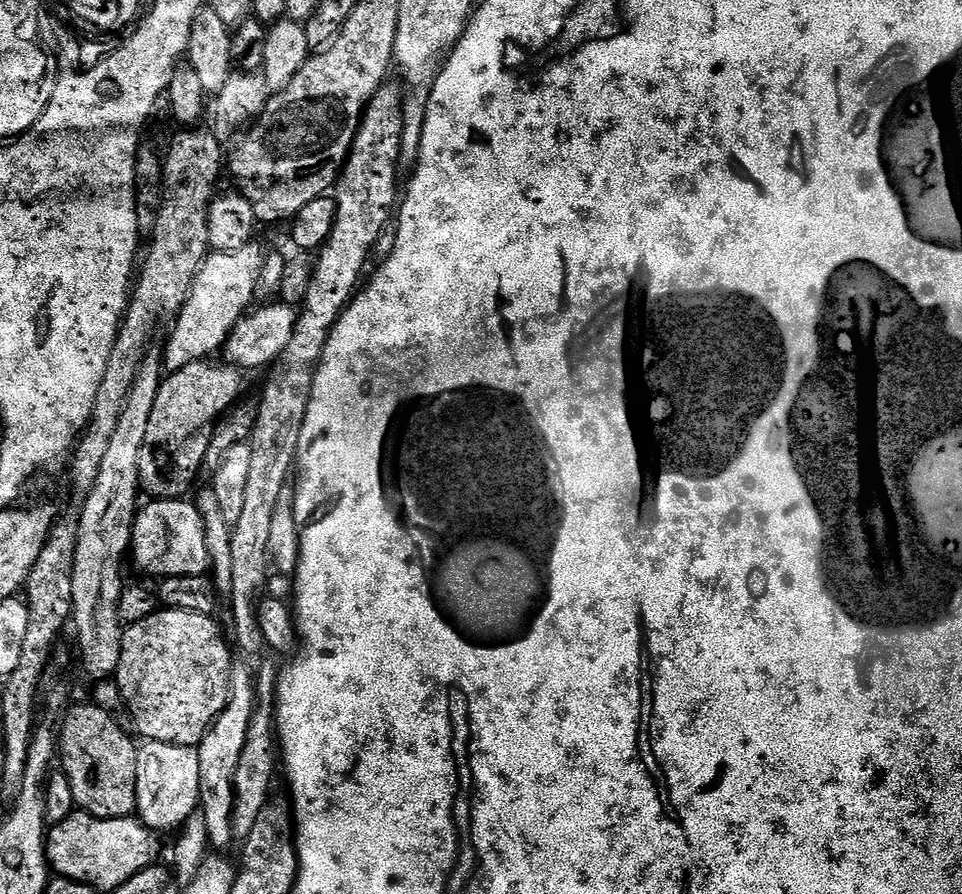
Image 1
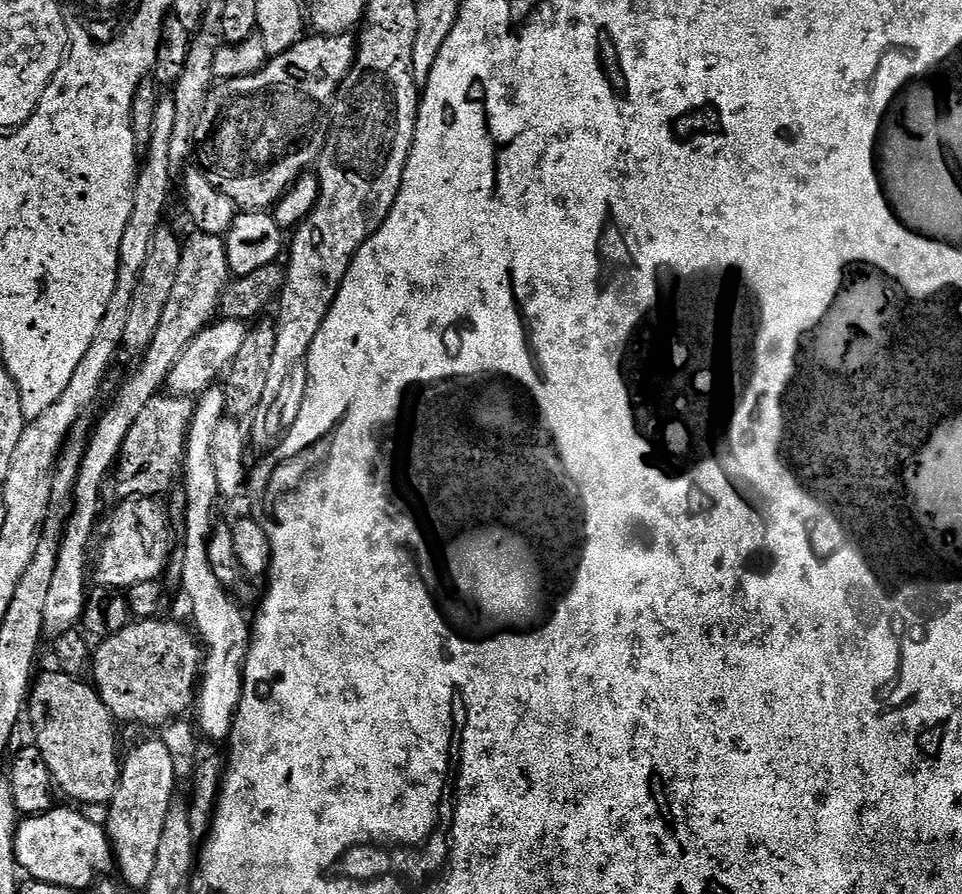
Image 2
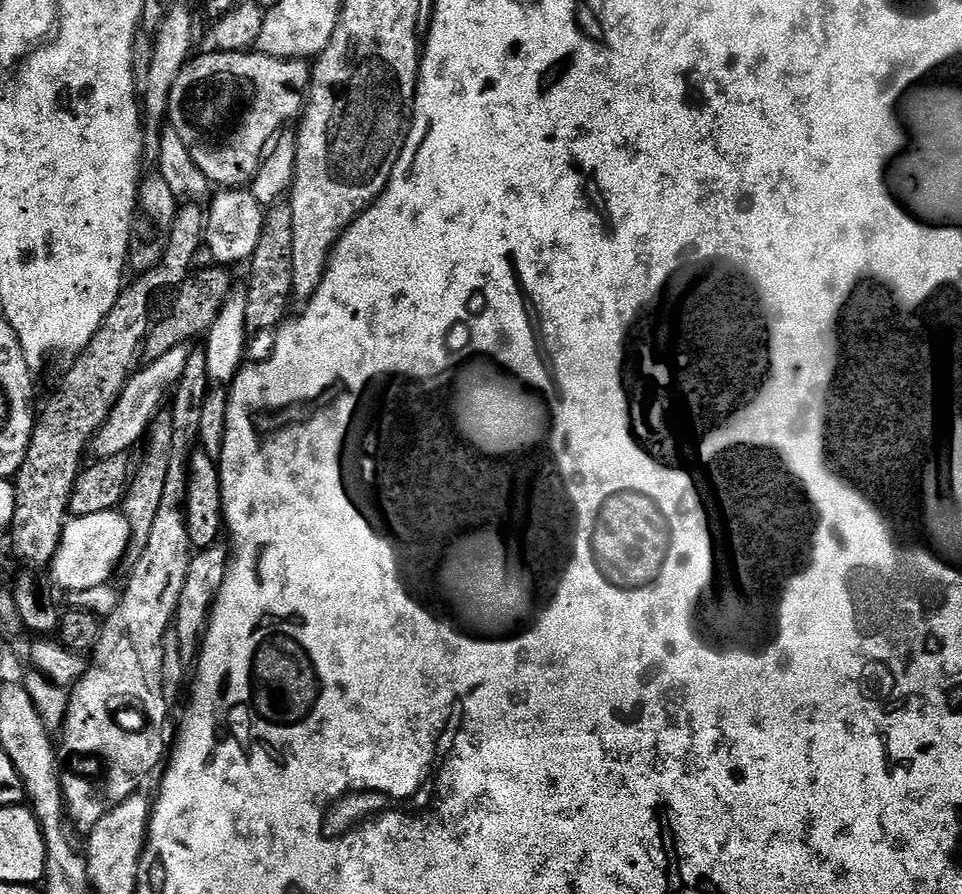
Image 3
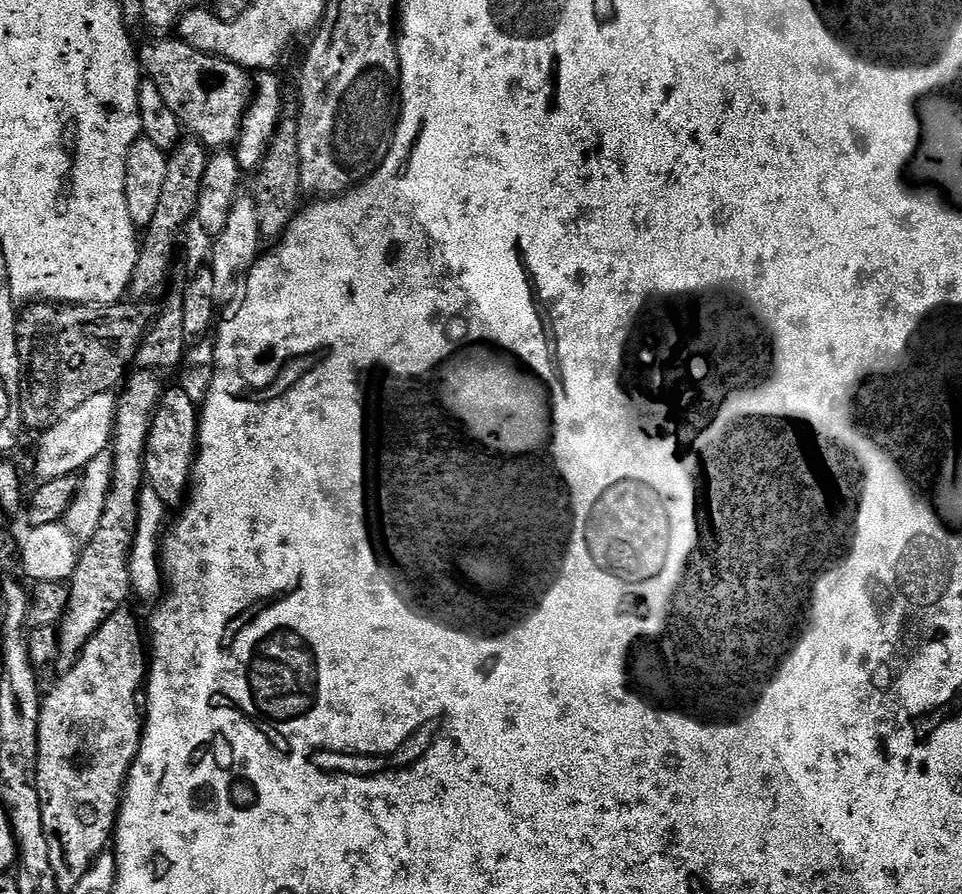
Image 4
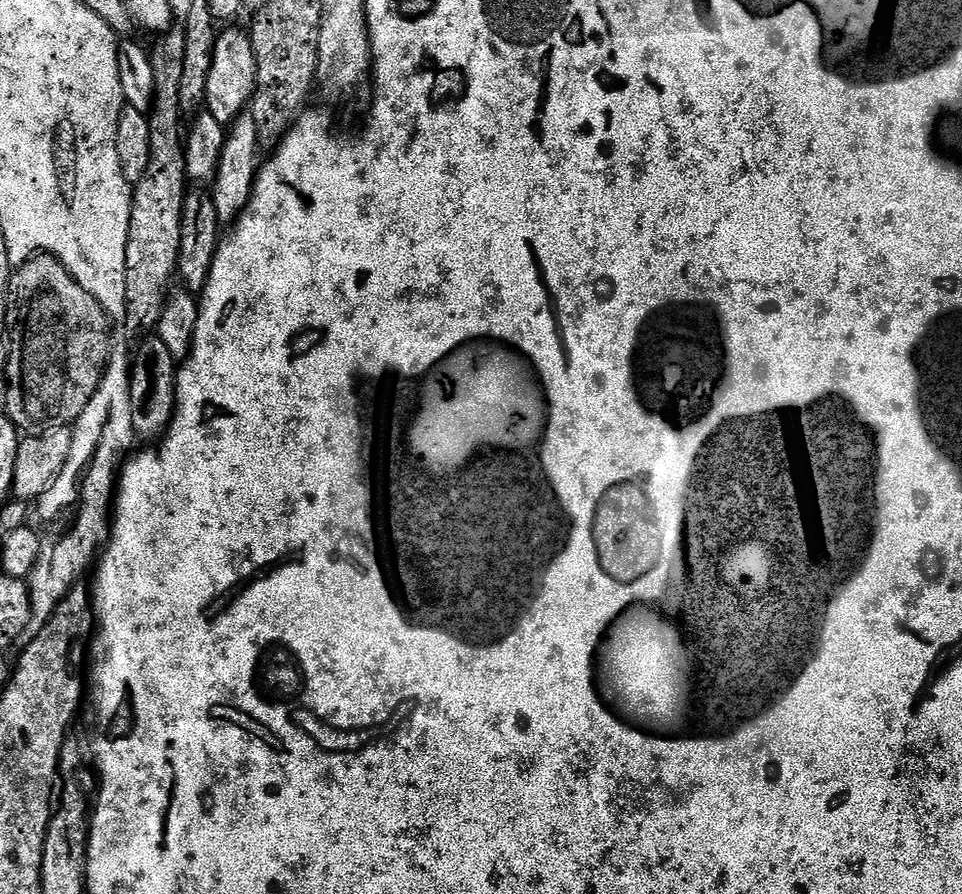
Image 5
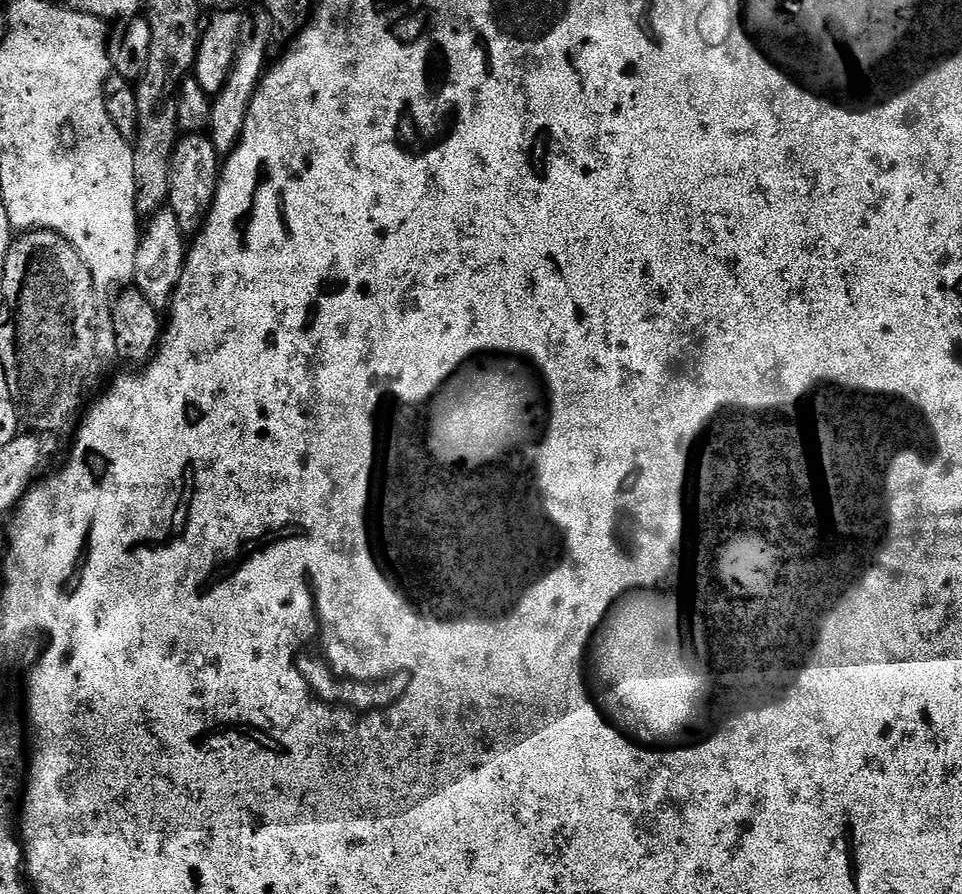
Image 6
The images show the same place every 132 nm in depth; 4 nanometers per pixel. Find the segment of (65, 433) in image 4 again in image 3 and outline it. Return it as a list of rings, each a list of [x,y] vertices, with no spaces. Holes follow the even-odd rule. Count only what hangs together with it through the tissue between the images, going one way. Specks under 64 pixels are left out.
[[[181,346],[170,350],[170,354],[162,354],[162,358],[147,361],[146,366],[137,367],[128,380],[128,384],[122,390],[118,402],[108,420],[98,429],[90,445],[91,451],[96,451],[97,457],[101,456],[123,456],[130,452],[130,448],[145,439],[148,425],[161,411],[160,404],[169,399],[170,393],[179,382],[180,375],[186,368],[189,349]],[[148,367],[148,368],[144,368]]]

